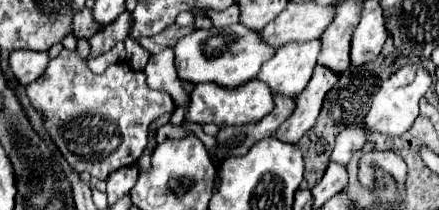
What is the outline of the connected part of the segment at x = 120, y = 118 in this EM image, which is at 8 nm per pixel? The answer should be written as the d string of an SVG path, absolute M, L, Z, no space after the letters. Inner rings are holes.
M67 49L49 61L45 73L27 85L25 93L33 107L43 111L47 133L69 165L97 179L107 179L111 171L137 163L147 147L151 123L175 107L171 95L151 91L143 71L127 67L127 61L113 63L103 75L95 75L77 51Z

